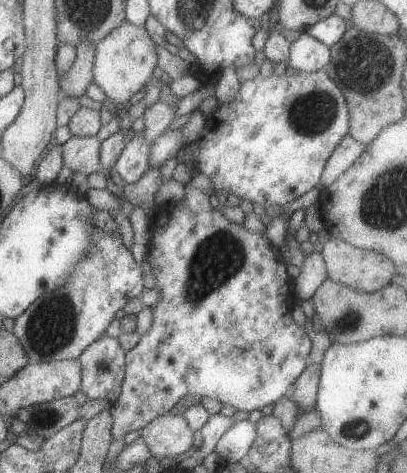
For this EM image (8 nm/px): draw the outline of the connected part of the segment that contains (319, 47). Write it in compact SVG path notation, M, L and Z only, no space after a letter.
M305 32L290 43L290 57L287 65L298 72L311 74L323 70L330 60L330 48Z

